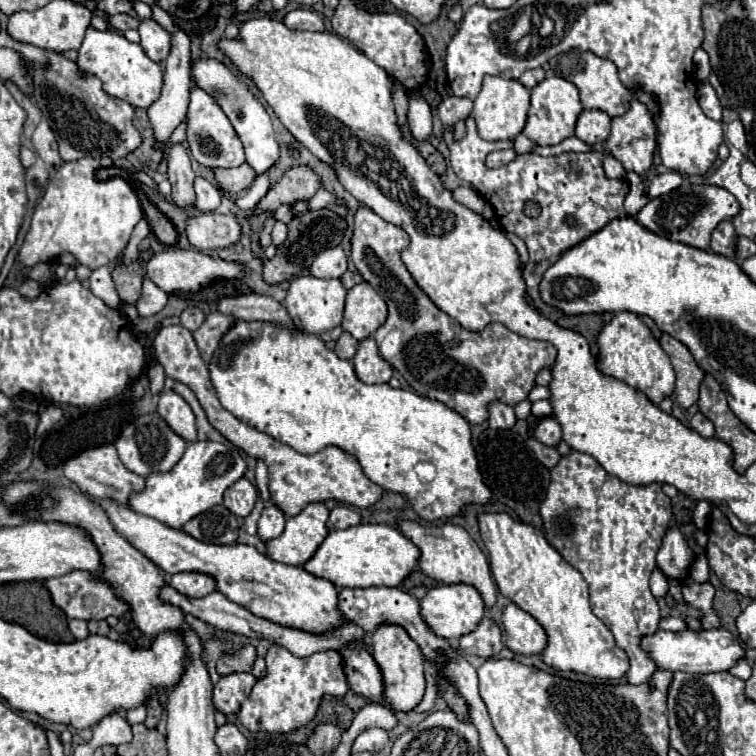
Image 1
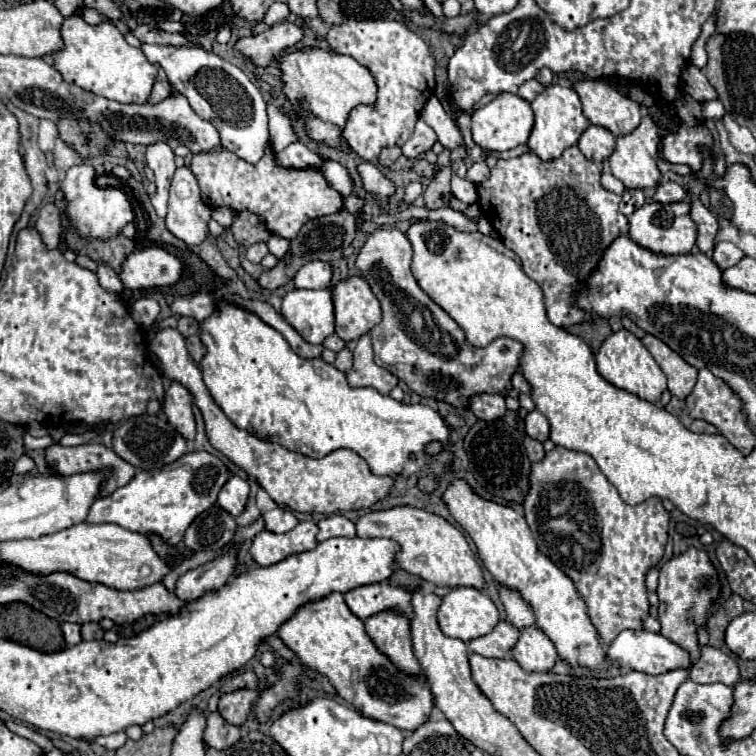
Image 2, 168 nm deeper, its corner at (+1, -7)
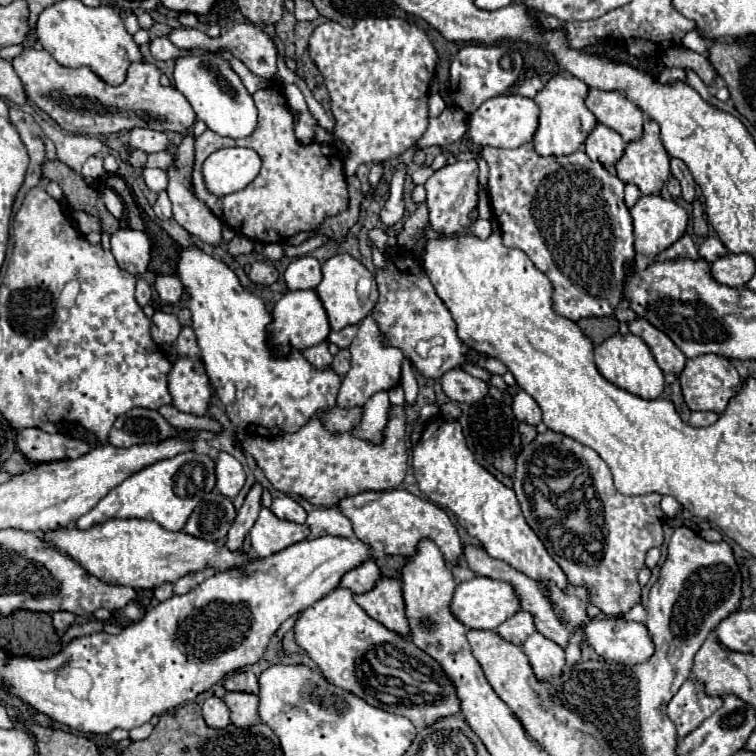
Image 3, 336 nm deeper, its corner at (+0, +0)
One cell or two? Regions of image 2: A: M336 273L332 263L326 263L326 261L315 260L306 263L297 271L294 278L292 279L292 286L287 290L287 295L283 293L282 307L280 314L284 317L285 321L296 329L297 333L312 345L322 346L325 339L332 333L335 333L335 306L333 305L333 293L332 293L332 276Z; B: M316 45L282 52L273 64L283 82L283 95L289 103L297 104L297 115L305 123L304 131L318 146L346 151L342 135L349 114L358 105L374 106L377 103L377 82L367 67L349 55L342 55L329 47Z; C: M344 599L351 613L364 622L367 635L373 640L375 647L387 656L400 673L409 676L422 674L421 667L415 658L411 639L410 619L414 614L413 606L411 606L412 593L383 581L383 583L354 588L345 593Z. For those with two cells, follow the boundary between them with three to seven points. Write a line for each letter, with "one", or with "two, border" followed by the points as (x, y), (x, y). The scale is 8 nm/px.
A: two, border (292, 286), (314, 289), (330, 287)
B: one
C: two, border (409, 620), (396, 610), (387, 609), (381, 610), (363, 621)

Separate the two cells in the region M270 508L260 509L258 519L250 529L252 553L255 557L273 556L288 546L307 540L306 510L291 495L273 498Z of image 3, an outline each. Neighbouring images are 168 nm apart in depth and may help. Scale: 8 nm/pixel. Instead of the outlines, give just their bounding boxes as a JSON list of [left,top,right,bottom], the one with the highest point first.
[[270,495,307,524],[249,507,310,558]]

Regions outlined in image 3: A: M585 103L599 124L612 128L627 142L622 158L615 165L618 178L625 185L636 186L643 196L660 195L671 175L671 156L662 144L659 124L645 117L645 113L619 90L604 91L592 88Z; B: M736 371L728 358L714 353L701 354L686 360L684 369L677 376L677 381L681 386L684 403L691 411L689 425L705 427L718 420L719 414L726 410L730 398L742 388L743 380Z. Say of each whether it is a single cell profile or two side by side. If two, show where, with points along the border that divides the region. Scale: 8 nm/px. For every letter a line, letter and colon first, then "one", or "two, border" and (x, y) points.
A: two, border (645, 117), (642, 122), (641, 136), (627, 143)
B: two, border (691, 411), (711, 410), (718, 415)

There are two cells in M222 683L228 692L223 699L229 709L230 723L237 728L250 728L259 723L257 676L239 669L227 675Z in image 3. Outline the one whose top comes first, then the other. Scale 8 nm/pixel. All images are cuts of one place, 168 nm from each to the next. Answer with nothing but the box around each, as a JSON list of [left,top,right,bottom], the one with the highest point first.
[[222,669,259,694],[223,692,260,728]]

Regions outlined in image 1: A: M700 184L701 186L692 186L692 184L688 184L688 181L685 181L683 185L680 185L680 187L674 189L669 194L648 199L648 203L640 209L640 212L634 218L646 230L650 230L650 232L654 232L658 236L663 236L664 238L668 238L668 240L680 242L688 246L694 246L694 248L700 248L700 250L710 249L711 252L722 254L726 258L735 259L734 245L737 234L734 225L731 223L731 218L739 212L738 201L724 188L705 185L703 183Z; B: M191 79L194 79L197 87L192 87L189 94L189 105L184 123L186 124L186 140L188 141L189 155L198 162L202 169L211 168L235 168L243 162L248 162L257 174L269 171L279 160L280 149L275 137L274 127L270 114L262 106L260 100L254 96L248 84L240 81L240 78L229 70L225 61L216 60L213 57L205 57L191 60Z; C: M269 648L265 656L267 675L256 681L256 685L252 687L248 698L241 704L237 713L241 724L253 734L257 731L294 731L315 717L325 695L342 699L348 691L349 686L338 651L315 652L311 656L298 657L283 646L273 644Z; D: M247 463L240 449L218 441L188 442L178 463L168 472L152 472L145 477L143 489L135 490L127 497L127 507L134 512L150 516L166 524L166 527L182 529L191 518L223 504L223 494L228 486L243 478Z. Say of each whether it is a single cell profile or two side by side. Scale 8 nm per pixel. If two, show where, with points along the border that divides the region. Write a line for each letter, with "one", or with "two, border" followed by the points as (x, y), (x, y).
A: two, border (730, 220), (723, 219), (711, 231), (709, 248)
B: two, border (197, 87), (200, 87), (208, 94), (226, 116), (241, 141), (245, 161)
C: one
D: one

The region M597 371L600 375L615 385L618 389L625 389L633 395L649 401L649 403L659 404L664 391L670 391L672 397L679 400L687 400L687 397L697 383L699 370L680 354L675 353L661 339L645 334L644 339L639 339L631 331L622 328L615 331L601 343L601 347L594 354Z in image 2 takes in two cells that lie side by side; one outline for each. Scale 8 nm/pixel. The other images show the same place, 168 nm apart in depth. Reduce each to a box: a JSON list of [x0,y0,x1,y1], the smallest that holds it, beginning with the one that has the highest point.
[[594,328,668,404],[642,334,699,400]]

